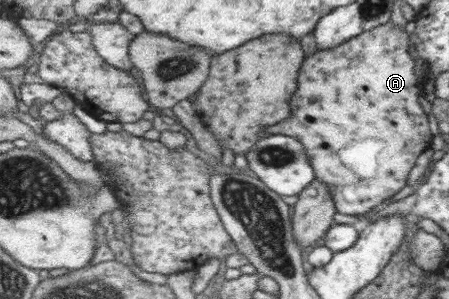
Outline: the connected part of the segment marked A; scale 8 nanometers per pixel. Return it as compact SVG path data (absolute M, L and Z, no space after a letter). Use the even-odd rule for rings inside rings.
M389 21L387 24L373 28L347 40L339 46L330 49L319 49L305 59L305 63L301 68L300 78L298 79L298 90L293 96L291 105L292 115L284 121L274 126L266 128L267 135L291 135L295 139L304 142L305 148L308 150L310 161L316 170L316 178L328 184L333 194L333 201L337 208L337 212L341 214L349 214L349 216L359 216L371 213L375 206L379 206L384 200L395 196L397 192L401 192L407 186L407 180L411 176L411 168L415 168L419 156L431 146L433 140L433 132L429 128L429 116L423 110L421 105L421 97L424 94L424 86L420 81L419 67L421 61L416 59L407 52L409 50L409 32L405 27L399 27L395 22Z

